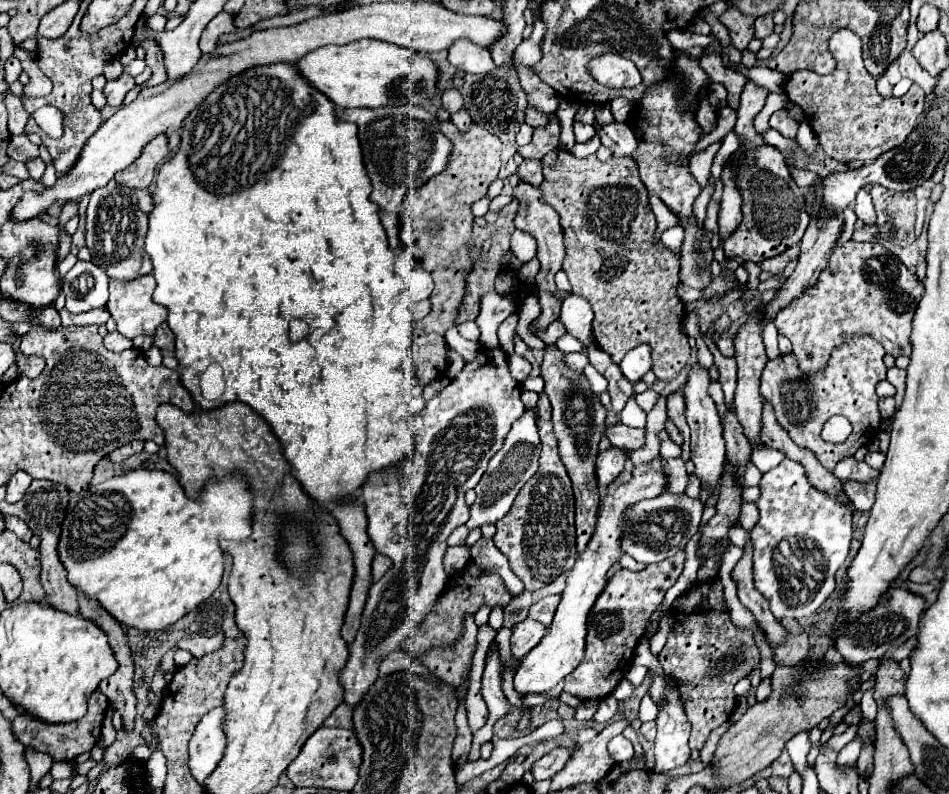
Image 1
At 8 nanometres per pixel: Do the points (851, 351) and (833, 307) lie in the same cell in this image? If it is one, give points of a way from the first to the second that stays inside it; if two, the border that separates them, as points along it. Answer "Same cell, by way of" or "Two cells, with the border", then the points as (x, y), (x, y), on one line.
Two cells, with the border (817, 371), (824, 369), (833, 349), (844, 345), (844, 342), (849, 341), (854, 334), (872, 335), (885, 348), (886, 355)

